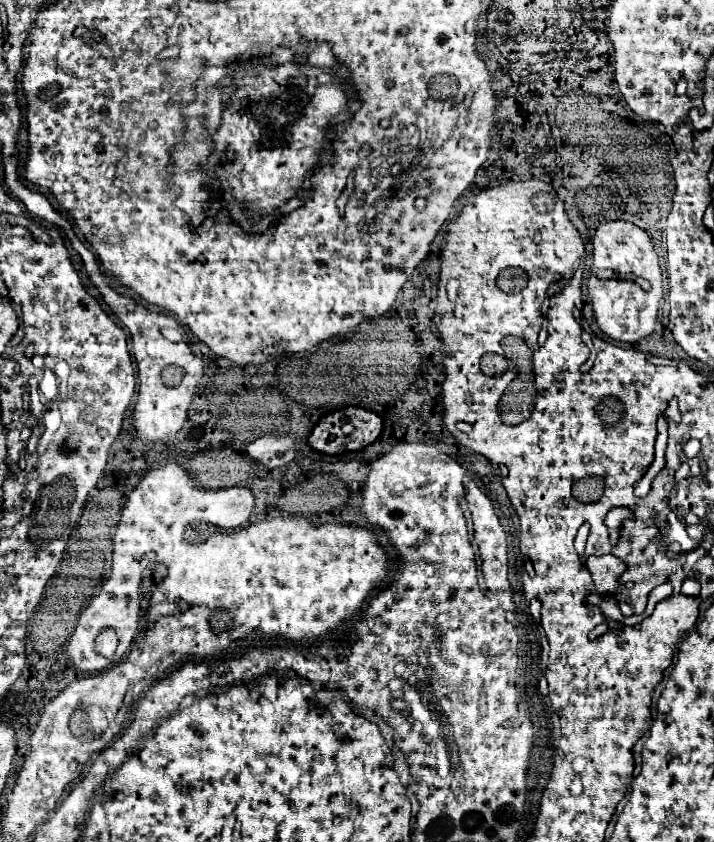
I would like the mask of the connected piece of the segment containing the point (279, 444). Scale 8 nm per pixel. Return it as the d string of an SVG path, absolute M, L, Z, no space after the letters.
M262 436L256 442L246 446L246 456L264 468L280 468L294 460L296 456L296 438L294 436Z

